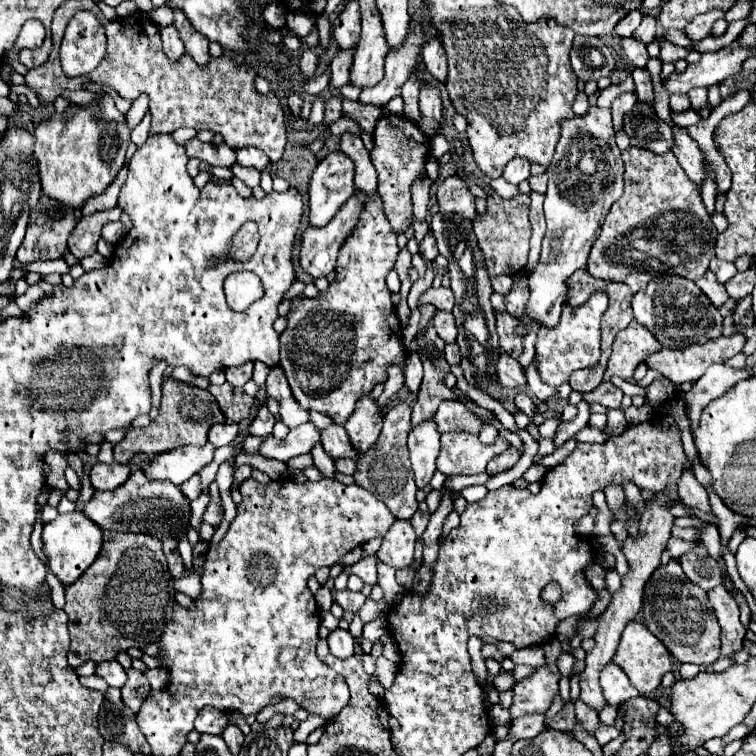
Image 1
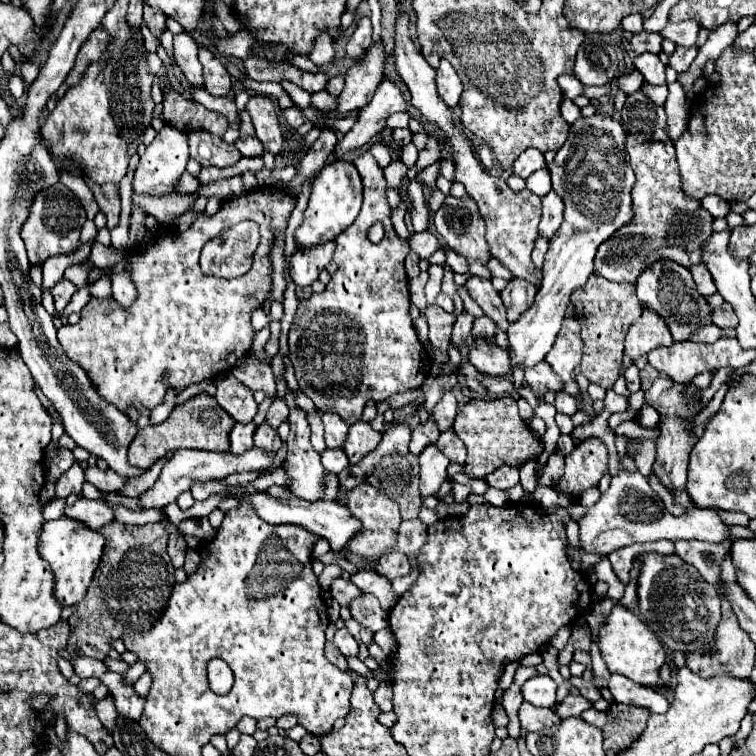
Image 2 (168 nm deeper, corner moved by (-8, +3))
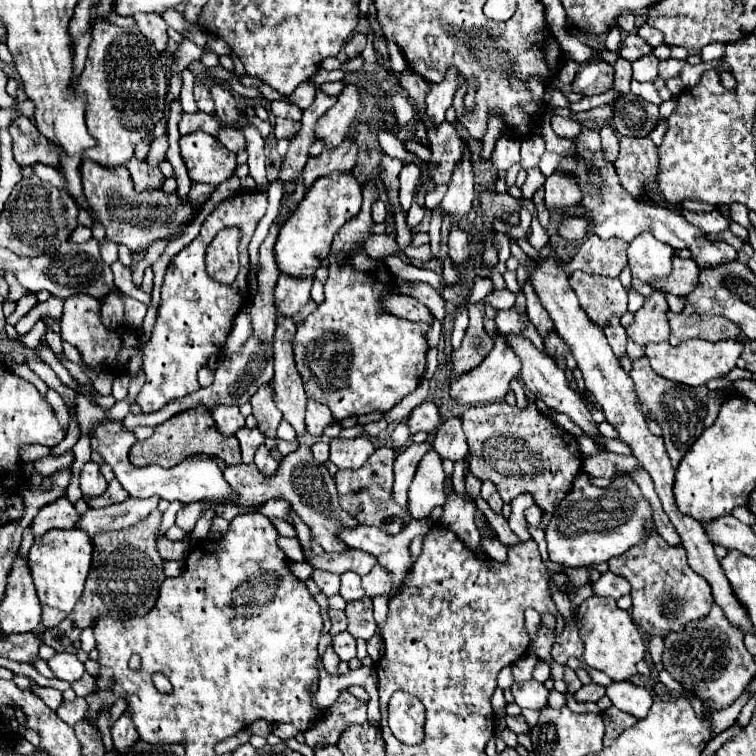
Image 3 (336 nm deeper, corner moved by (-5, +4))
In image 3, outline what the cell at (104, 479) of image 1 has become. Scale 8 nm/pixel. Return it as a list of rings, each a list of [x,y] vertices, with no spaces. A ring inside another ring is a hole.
[[[86,462],[80,472],[80,490],[86,496],[100,496],[108,482],[100,474],[100,466],[96,462]]]

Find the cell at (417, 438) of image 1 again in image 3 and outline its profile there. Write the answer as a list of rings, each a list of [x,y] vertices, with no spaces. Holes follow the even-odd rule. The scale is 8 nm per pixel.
[[[430,450],[424,454],[424,458],[418,464],[416,476],[410,484],[410,516],[414,520],[428,518],[430,512],[436,506],[444,506],[444,470],[442,470],[442,458]]]

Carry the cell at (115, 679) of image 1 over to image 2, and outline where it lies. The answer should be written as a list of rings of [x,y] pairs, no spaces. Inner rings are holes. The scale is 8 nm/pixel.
[[[79,657],[79,659],[73,659],[71,661],[73,667],[75,667],[75,673],[79,677],[103,677],[109,669],[103,661],[99,659],[89,659],[89,657]]]

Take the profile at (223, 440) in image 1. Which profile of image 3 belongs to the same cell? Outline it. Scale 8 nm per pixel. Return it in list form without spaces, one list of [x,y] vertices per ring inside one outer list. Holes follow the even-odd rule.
[[[242,428],[234,436],[238,438],[240,448],[242,448],[242,462],[244,464],[252,464],[256,448],[264,444],[264,434],[258,428],[252,428],[252,430],[250,428]]]

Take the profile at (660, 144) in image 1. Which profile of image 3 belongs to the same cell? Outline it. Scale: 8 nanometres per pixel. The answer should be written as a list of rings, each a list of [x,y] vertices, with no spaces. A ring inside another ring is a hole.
[[[624,94],[616,100],[612,124],[622,136],[644,138],[648,136],[658,120],[658,106],[650,104],[634,94]]]

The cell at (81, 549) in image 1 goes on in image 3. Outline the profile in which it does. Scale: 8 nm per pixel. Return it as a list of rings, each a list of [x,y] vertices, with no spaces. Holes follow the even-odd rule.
[[[72,528],[72,530],[50,530],[48,534],[34,540],[30,554],[28,554],[28,566],[32,572],[32,582],[36,586],[40,604],[42,604],[42,626],[44,628],[56,628],[76,606],[76,602],[82,596],[84,582],[90,570],[92,560],[92,538],[86,536],[84,530]]]

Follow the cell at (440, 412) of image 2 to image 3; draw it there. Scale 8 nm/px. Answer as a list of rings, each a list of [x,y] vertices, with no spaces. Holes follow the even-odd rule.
[[[422,402],[420,406],[416,406],[410,416],[406,418],[408,422],[408,430],[410,434],[416,434],[420,430],[424,432],[432,432],[436,430],[436,426],[440,424],[440,412],[438,406],[434,402]]]

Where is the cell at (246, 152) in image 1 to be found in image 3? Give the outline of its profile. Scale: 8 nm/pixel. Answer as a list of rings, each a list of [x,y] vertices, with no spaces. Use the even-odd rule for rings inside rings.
[[[220,128],[220,132],[216,134],[216,140],[220,140],[220,144],[224,144],[228,150],[232,152],[242,152],[246,150],[246,140],[242,136],[240,130],[232,130],[232,128]]]

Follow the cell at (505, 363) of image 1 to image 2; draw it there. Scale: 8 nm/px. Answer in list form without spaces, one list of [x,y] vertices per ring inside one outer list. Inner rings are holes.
[[[475,339],[469,351],[469,361],[481,371],[495,377],[507,377],[513,373],[511,357],[505,349],[497,345],[489,345],[485,339]]]

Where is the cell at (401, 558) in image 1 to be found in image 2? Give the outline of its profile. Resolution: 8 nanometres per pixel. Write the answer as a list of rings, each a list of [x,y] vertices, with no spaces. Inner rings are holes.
[[[391,551],[391,553],[383,555],[377,561],[377,573],[387,577],[389,581],[395,579],[395,577],[401,577],[401,575],[409,575],[411,573],[411,565],[409,565],[407,555],[401,553],[401,551]]]

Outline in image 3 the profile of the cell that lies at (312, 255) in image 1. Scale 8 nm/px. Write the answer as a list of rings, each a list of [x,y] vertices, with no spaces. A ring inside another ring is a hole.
[[[280,276],[276,290],[274,290],[274,302],[276,302],[276,316],[292,318],[302,306],[310,300],[310,286],[312,278],[290,278]]]

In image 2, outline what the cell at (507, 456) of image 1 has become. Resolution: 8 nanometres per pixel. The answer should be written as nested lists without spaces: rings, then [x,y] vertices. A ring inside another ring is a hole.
[[[501,465],[499,469],[495,469],[495,473],[489,473],[487,477],[487,483],[491,487],[497,487],[497,489],[509,489],[513,485],[519,483],[519,467],[513,467],[513,465]]]

